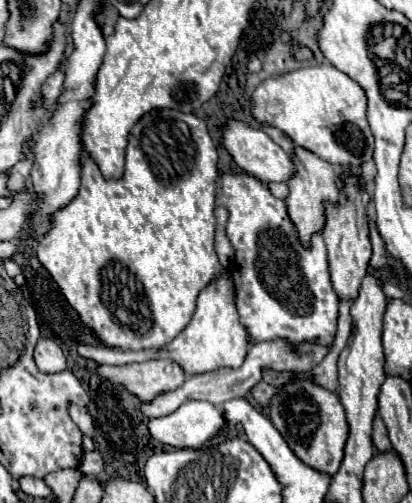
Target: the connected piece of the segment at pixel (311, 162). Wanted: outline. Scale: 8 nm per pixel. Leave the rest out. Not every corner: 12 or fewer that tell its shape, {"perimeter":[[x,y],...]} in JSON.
{"perimeter":[[298,145],[286,181],[290,219],[308,245],[338,199],[336,169]]}

